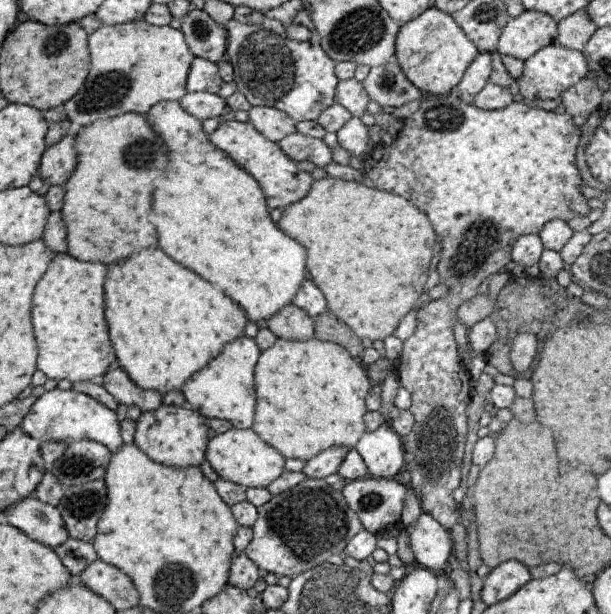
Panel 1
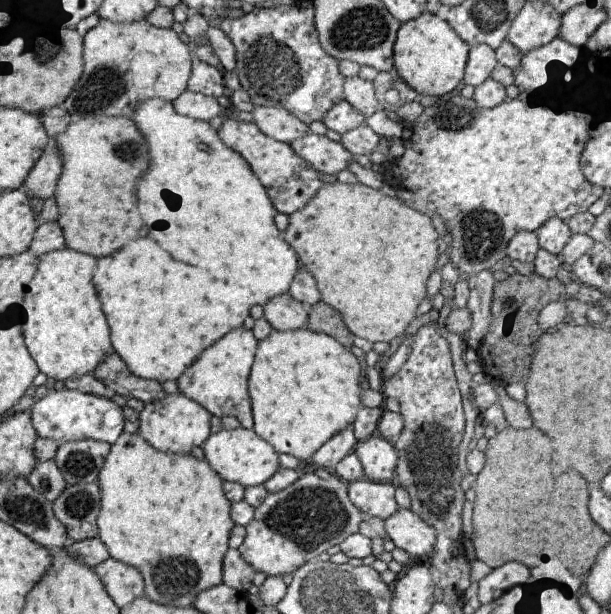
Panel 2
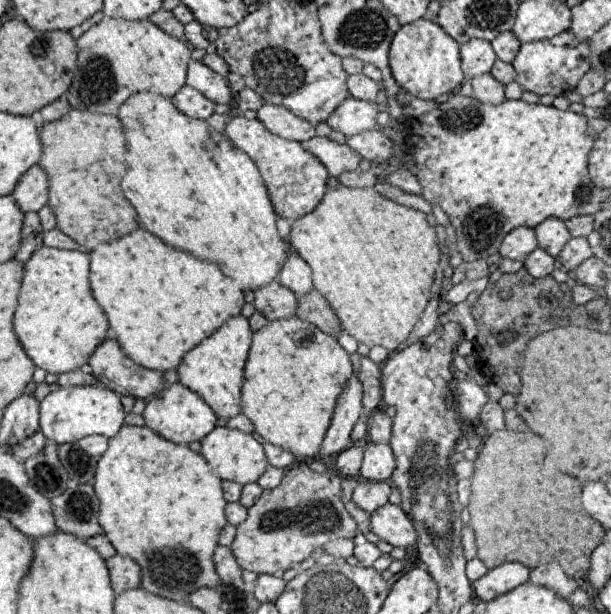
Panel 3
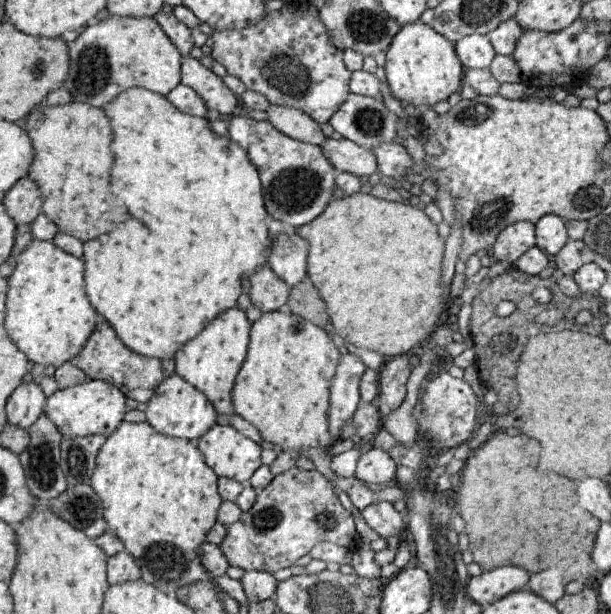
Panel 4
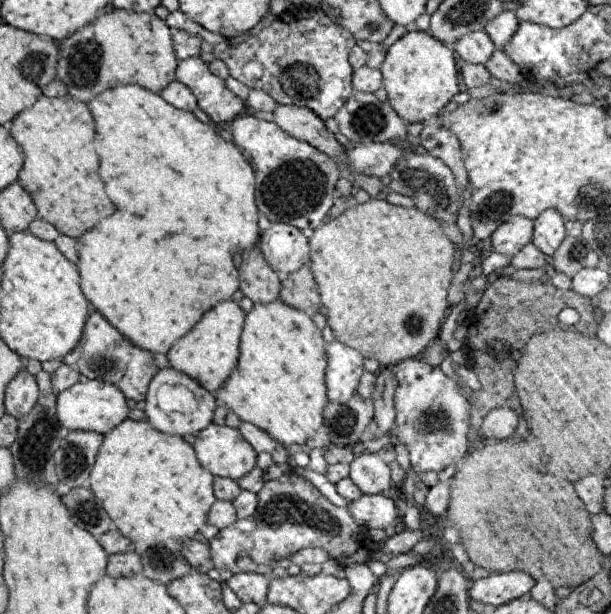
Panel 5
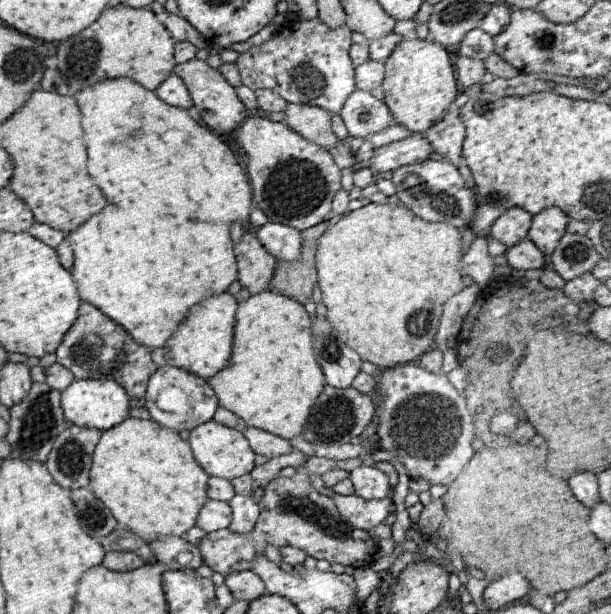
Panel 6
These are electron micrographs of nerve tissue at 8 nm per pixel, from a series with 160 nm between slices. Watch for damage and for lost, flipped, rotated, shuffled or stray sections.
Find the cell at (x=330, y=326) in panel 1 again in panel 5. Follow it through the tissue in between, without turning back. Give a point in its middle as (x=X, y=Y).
(x=300, y=289)

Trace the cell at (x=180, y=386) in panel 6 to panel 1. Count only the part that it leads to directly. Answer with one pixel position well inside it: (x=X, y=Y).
(x=176, y=436)

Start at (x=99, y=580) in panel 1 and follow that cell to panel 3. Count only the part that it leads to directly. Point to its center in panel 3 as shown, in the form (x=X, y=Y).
(x=126, y=574)

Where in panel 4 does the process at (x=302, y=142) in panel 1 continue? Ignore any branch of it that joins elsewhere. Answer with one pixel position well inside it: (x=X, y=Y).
(x=347, y=157)

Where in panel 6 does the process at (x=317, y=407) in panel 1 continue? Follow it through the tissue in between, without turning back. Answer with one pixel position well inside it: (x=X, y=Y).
(x=272, y=380)

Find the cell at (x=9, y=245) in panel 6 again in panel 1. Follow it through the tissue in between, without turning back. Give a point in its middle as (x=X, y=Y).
(x=68, y=320)

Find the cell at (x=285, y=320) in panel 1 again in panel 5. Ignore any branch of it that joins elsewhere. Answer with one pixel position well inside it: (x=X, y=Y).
(x=260, y=282)

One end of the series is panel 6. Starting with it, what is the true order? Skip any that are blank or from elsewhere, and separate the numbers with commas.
6, 5, 4, 3, 2, 1

